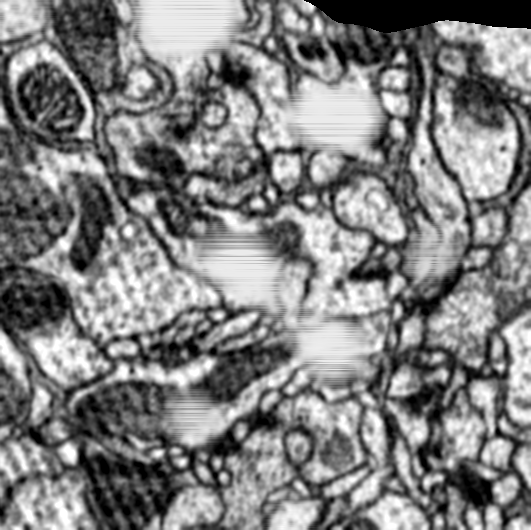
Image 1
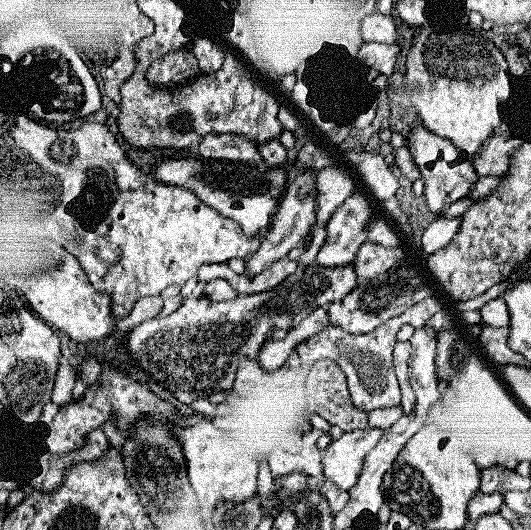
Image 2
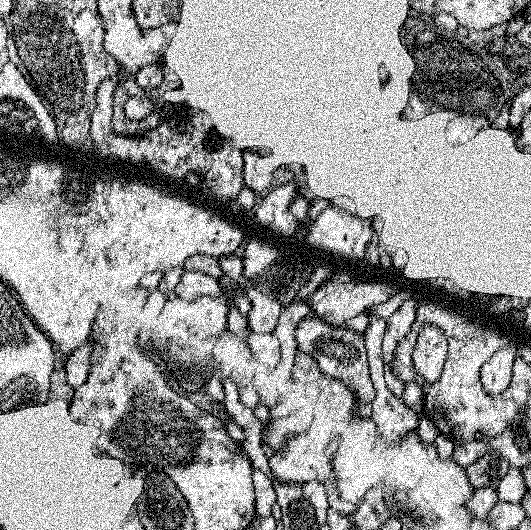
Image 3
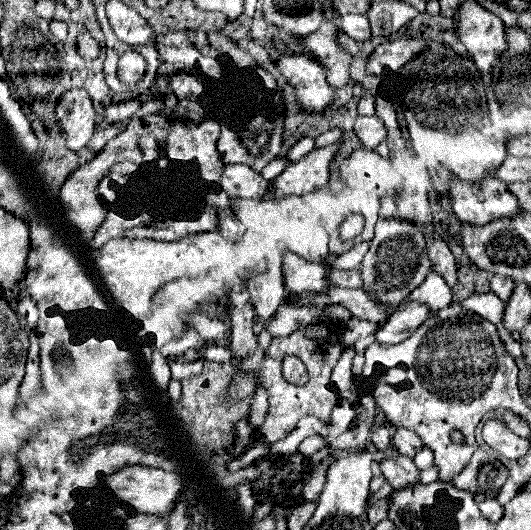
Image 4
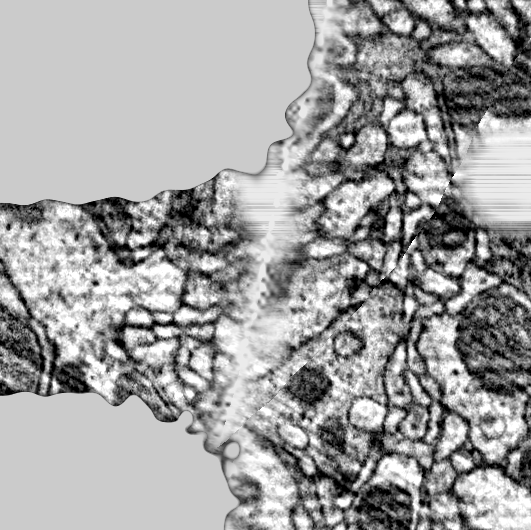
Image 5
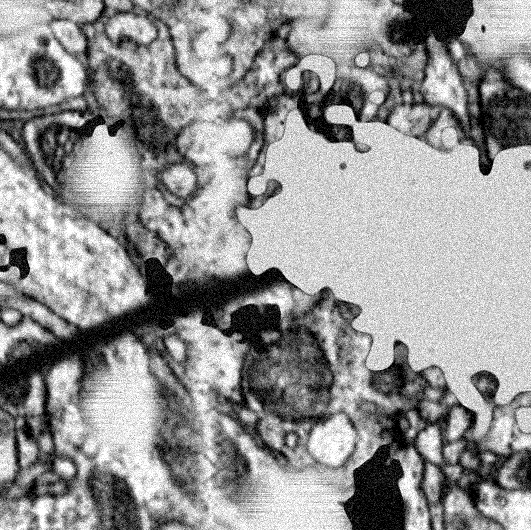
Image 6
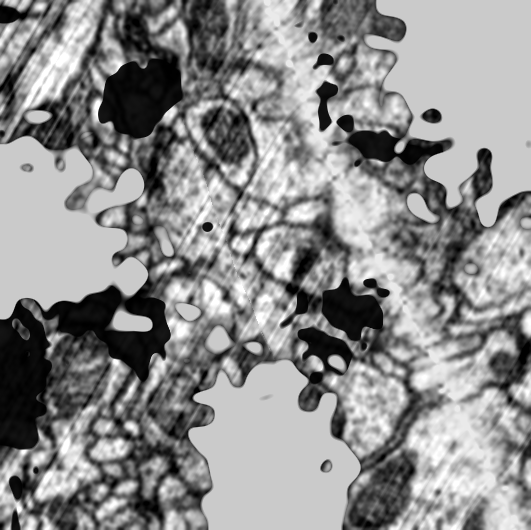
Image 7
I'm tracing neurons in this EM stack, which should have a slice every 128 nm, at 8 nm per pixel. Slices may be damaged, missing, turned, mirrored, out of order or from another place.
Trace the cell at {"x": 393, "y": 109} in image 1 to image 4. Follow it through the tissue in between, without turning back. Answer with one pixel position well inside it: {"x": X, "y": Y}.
{"x": 391, "y": 57}

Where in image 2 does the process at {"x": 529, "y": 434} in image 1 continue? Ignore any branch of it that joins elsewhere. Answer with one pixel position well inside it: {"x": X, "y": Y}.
{"x": 493, "y": 340}

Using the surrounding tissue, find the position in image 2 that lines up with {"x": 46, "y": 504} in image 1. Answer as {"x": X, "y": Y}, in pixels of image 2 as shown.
{"x": 77, "y": 473}

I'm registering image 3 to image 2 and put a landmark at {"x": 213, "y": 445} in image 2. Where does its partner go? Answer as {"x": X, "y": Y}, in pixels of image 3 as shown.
{"x": 209, "y": 445}

